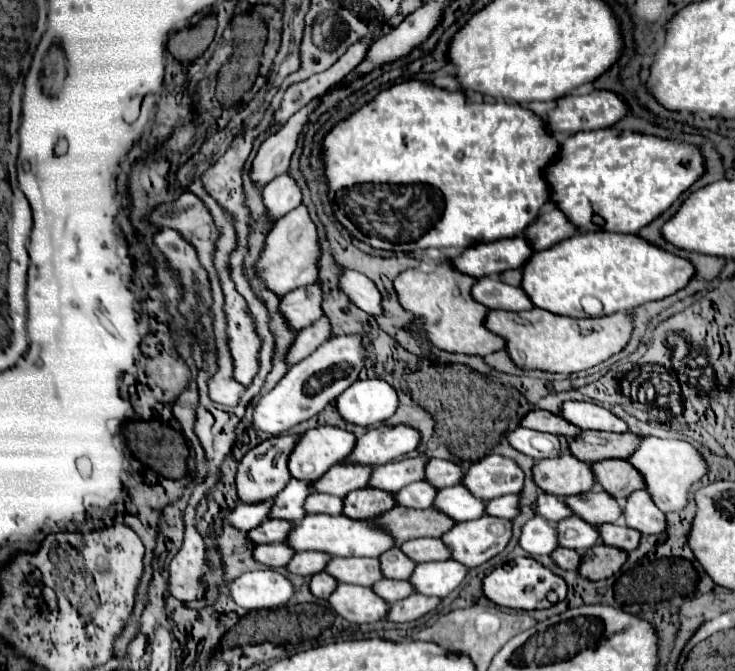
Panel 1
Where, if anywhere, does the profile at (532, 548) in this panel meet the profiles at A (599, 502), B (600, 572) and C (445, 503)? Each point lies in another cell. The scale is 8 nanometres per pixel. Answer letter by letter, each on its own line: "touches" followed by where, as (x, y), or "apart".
A: apart
B: apart
C: apart

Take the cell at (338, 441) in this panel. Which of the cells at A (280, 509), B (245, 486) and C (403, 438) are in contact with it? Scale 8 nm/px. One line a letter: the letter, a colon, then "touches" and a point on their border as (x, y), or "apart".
A: touches (302, 479)
B: touches (289, 456)
C: touches (351, 450)

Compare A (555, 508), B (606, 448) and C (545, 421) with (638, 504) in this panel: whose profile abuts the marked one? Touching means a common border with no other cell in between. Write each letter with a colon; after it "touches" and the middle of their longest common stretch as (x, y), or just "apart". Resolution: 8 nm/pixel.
A: apart
B: apart
C: apart

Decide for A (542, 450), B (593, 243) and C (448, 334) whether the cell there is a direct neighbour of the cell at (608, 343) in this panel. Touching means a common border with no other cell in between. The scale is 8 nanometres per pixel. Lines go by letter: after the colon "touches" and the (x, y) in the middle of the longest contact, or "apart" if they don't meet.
A: apart
B: touches (559, 314)
C: touches (494, 331)

